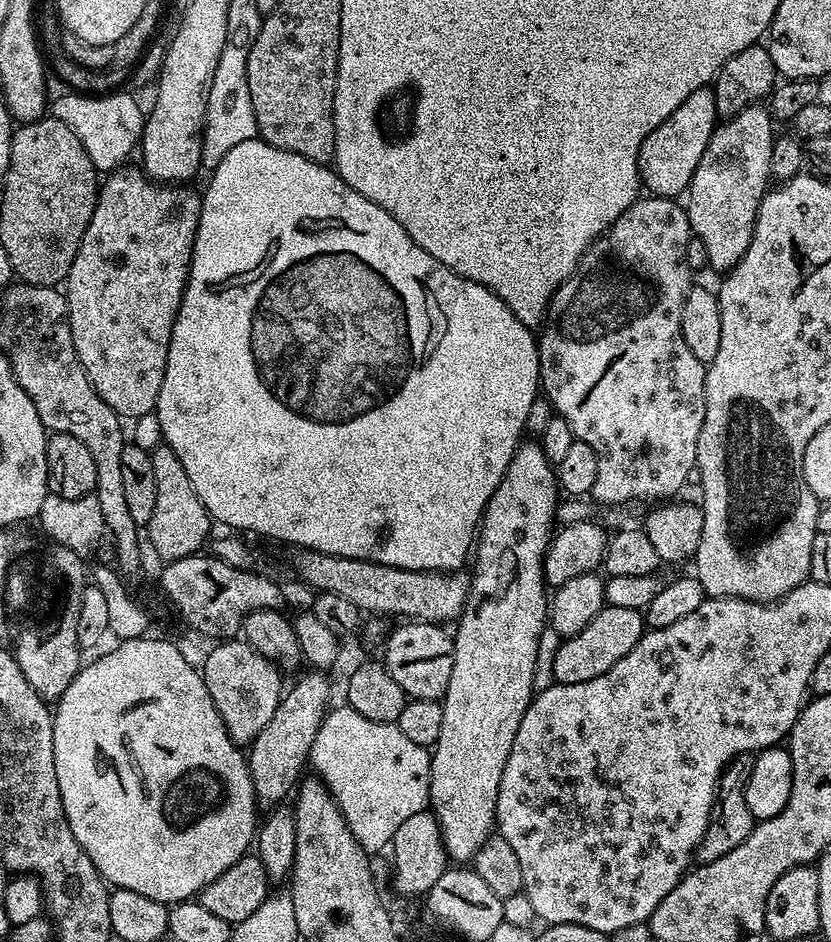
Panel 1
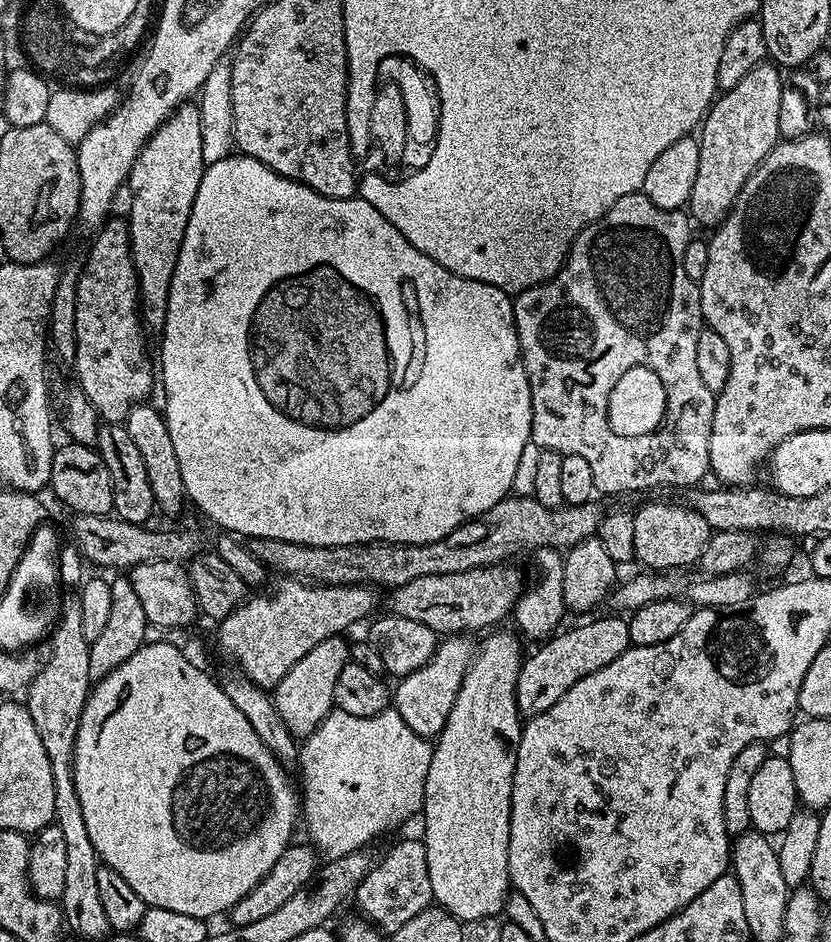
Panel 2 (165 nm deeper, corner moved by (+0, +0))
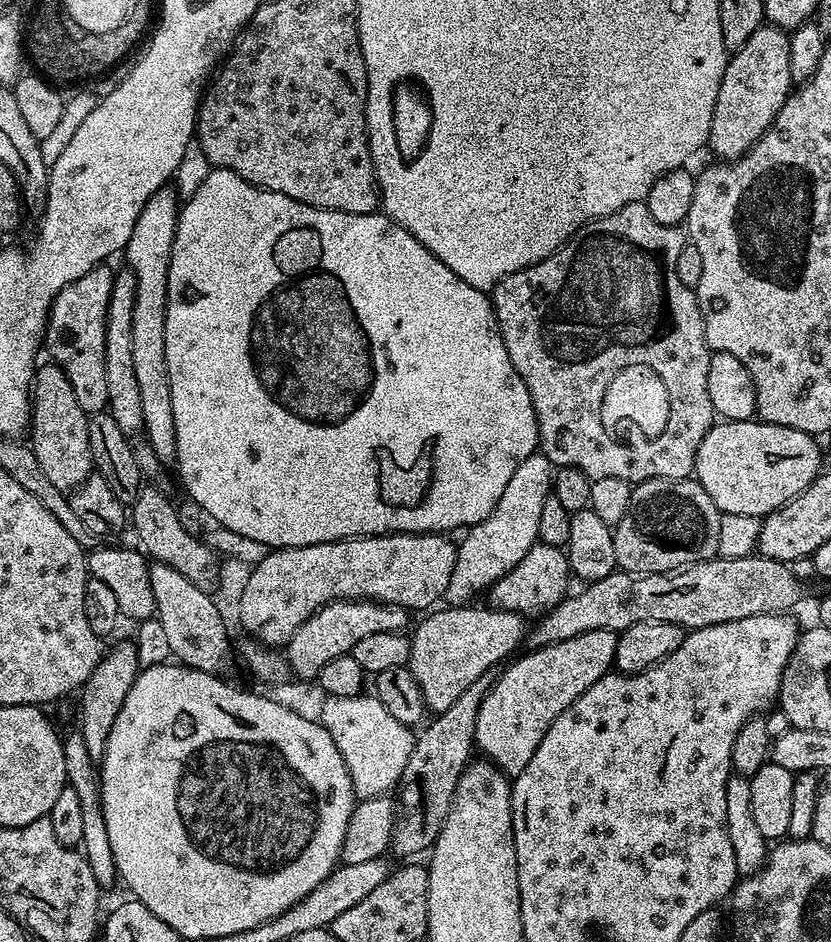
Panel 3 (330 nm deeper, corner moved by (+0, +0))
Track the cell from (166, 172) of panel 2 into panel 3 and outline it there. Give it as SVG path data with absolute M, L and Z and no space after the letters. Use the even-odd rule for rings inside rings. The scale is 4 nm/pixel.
M165 186L158 189L146 202L142 214L138 214L138 222L134 222L134 234L130 234L130 242L123 251L123 255L128 256L127 267L134 274L136 283L130 354L134 358L134 378L138 378L138 391L142 397L142 420L144 422L142 432L148 444L154 446L154 454L158 454L160 463L165 466L172 466L176 463L174 402L170 398L170 370L166 366L166 302L168 301L168 271L180 210L178 197L171 187Z

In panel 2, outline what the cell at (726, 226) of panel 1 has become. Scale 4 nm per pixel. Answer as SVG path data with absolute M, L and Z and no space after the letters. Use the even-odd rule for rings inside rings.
M775 63L754 66L738 86L721 91L698 128L698 178L686 208L700 224L721 224L734 206L742 186L773 148L781 143L778 109L782 103L782 72Z

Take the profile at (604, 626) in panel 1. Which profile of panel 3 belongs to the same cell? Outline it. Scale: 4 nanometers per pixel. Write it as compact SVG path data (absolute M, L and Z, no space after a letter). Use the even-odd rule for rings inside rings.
M590 630L586 634L578 634L578 638L566 638L566 642L525 651L525 656L517 655L503 669L505 672L501 671L497 675L492 689L488 691L478 710L475 747L479 751L481 748L485 752L481 753L509 777L514 778L522 770L526 770L526 762L534 758L538 742L546 738L546 730L550 730L558 714L565 712L579 696L590 690L590 686L594 686L594 682L598 682L598 678L602 678L613 667L616 659L616 637L617 633L610 630Z

